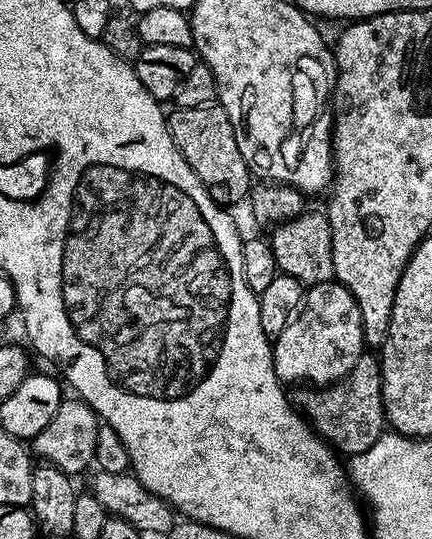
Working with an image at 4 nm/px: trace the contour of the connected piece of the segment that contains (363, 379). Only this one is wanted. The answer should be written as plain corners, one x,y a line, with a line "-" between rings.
364,352
339,382
300,389
303,391
293,398
294,405
306,415
319,437
330,442
343,456
360,454
365,452
365,448
373,448
373,444
385,432
383,368
380,359
371,354
374,353

